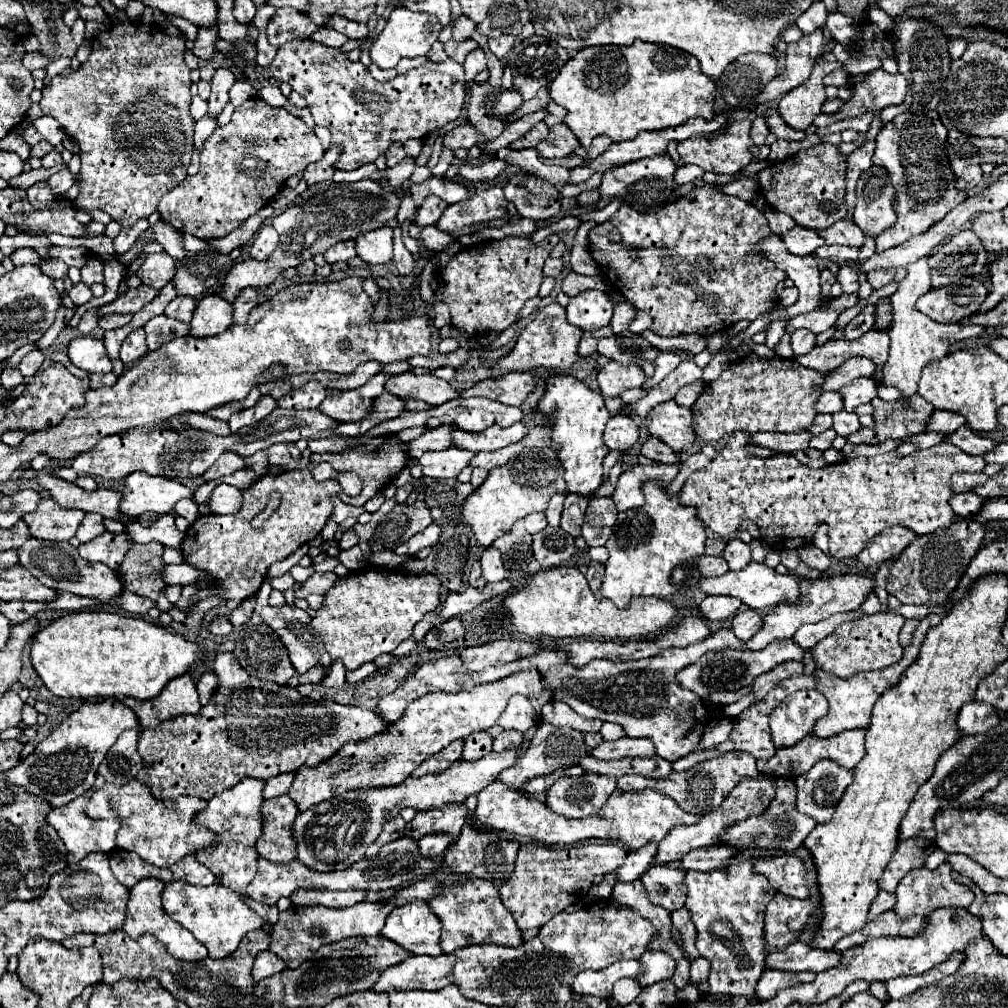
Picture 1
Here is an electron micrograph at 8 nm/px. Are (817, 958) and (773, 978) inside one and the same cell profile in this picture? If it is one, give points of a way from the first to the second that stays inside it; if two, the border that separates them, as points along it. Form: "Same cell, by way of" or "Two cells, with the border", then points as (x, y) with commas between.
Two cells, with the border (766, 968), (796, 972), (813, 971), (818, 974)

